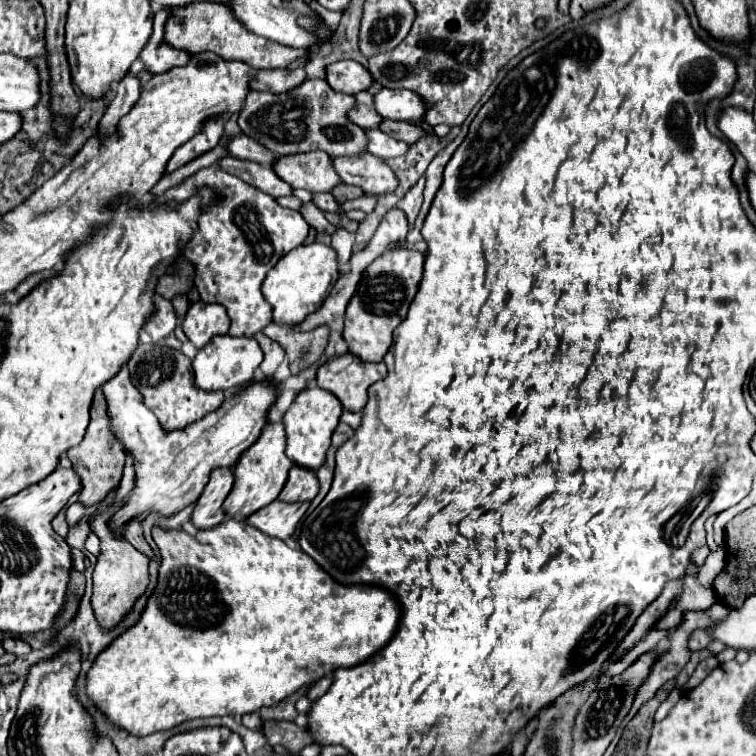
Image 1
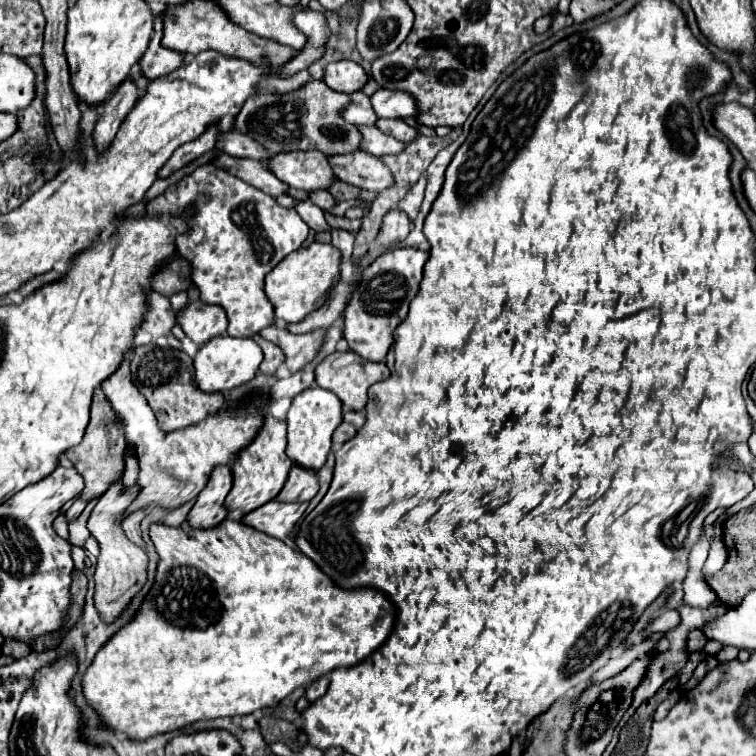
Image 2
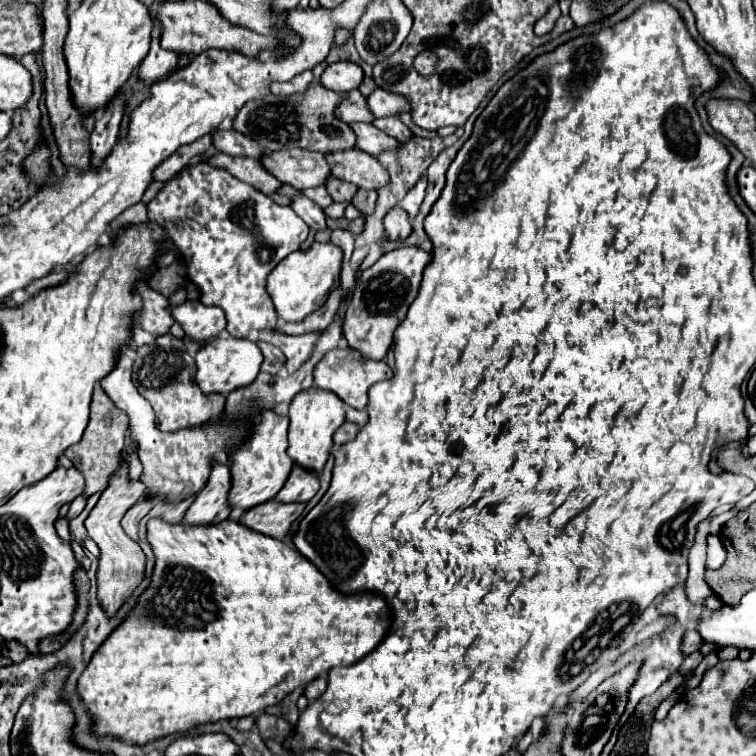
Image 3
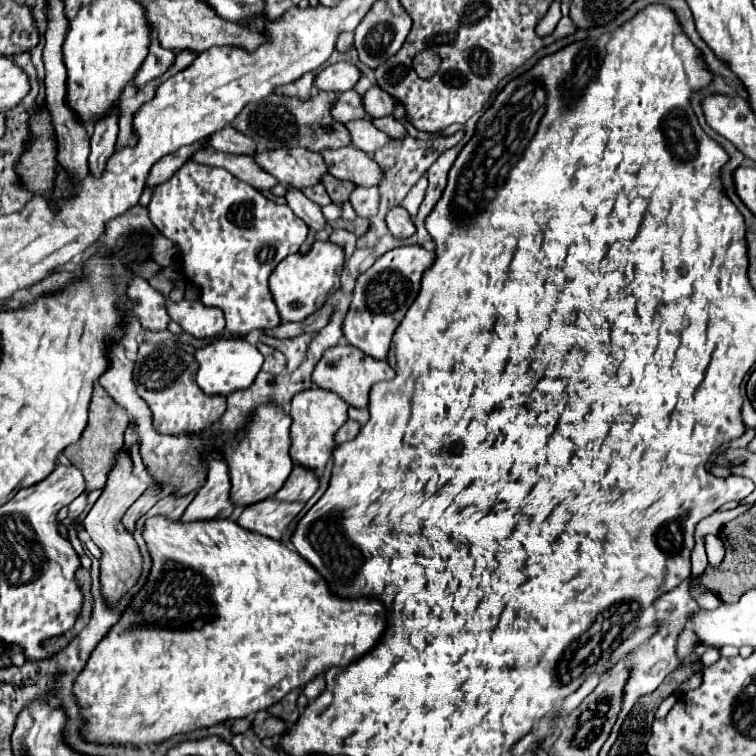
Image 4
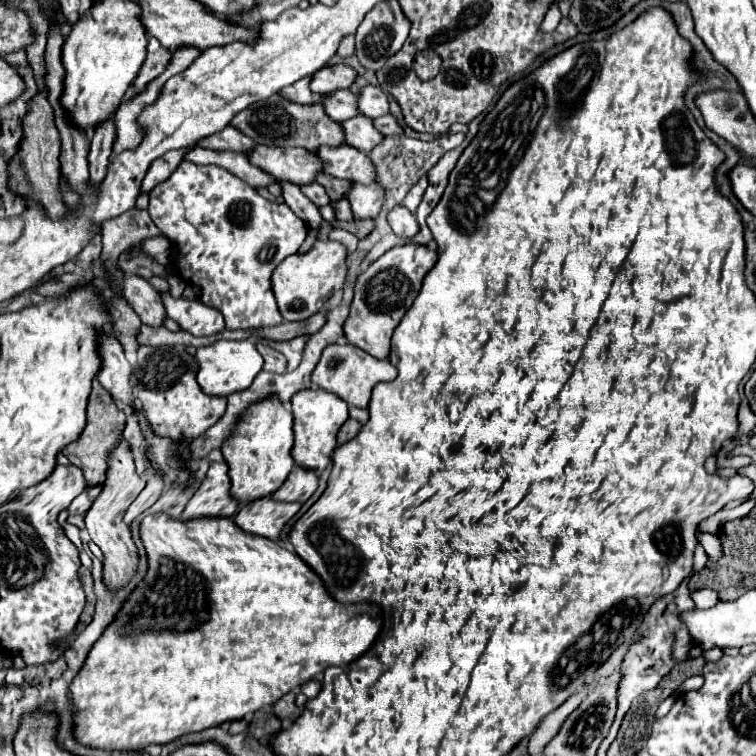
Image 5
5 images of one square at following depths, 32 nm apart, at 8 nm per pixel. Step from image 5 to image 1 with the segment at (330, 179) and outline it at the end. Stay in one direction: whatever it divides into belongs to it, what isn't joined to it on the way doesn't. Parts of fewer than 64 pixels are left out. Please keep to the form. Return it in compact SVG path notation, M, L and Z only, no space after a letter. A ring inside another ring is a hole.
M338 184L334 190L332 190L332 194L334 194L334 198L338 200L338 202L344 202L344 200L352 200L352 198L360 198L364 192L362 192L362 188L358 188L358 186L348 186L348 184Z

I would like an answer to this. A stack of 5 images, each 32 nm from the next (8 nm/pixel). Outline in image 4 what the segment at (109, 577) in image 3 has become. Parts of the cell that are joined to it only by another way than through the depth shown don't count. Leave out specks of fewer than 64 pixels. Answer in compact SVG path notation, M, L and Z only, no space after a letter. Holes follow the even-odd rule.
M120 450L116 460L114 460L114 466L108 474L108 482L106 482L100 498L96 500L96 504L92 506L92 510L84 518L84 528L88 530L94 544L102 550L100 584L102 584L102 594L106 596L106 600L110 604L120 600L120 596L138 580L140 570L142 570L142 556L140 556L138 544L134 542L132 534L128 534L128 530L122 526L120 520L122 520L124 512L128 510L128 506L144 492L146 486L148 484L144 480L140 480L138 476L132 474L130 454L126 450Z

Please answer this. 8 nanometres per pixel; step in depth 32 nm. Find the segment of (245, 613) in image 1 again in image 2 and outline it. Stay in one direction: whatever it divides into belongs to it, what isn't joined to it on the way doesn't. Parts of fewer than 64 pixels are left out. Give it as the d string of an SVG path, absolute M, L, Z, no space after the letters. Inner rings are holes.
M224 520L218 526L212 528L192 528L184 530L182 526L172 528L160 522L150 524L150 540L158 552L158 568L154 586L144 596L140 608L132 616L132 620L122 626L104 648L96 654L96 660L88 666L88 670L82 676L82 694L92 710L100 716L100 724L108 730L122 732L130 740L148 740L158 734L182 730L184 726L190 726L198 720L214 720L214 718L234 718L234 716L246 716L256 710L276 706L282 698L286 698L290 692L294 692L298 686L308 686L320 676L332 672L340 666L354 666L362 662L366 656L370 656L384 640L390 636L394 626L394 606L388 600L386 594L372 590L372 588L358 588L358 590L340 590L332 584L332 580L316 566L308 556L304 556L300 550L294 550L286 546L282 540L266 536L244 522L236 520Z

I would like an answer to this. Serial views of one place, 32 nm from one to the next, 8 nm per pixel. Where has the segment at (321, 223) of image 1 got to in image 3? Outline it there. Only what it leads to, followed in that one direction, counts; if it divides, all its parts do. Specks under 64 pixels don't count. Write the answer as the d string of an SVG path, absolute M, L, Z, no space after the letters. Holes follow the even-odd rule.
M296 194L290 198L290 208L312 228L312 230L324 230L326 228L326 216L318 204L308 200L304 194Z

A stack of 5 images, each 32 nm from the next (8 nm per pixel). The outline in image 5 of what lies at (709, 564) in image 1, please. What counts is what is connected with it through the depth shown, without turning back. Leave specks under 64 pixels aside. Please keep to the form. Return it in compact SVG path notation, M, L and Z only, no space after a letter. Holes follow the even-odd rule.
M698 530L696 536L698 536L698 542L704 546L706 554L710 556L710 560L716 560L720 556L720 540L718 540L718 536L710 534L710 532L702 532L702 530Z

